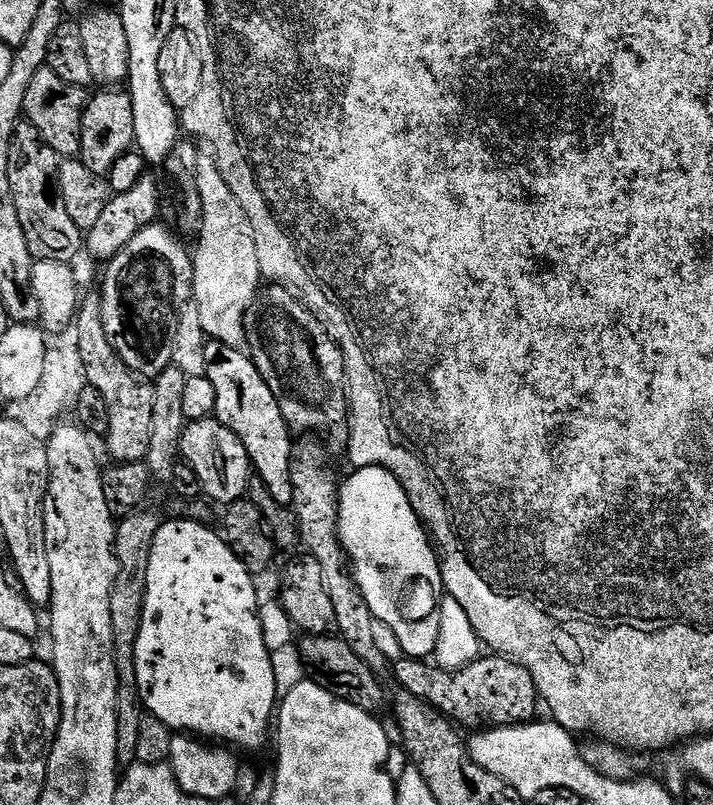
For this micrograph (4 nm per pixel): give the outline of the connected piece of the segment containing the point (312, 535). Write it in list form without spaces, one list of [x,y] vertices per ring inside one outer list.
[[[308,438],[305,444],[297,443],[292,449],[290,462],[290,482],[292,483],[292,513],[296,515],[296,530],[299,543],[304,544],[303,551],[318,562],[322,570],[322,582],[326,585],[326,595],[330,597],[334,609],[335,631],[370,666],[373,672],[383,673],[386,661],[382,650],[378,650],[374,642],[374,633],[370,630],[373,620],[370,606],[366,606],[366,598],[362,598],[362,590],[358,590],[356,579],[352,576],[348,558],[336,533],[336,494],[338,476],[328,469],[323,448],[315,444],[315,439]]]

